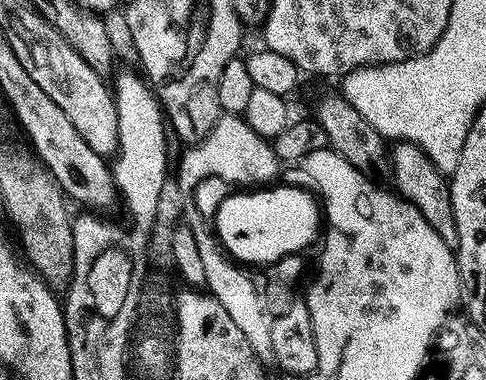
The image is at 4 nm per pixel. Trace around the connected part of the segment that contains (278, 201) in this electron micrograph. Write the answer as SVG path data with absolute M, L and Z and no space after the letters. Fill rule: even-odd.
M282 185L286 186L266 186L253 189L256 191L250 193L235 192L220 204L220 208L218 208L212 221L214 234L223 251L237 263L245 264L244 262L246 262L272 266L283 258L301 253L304 251L302 249L308 247L315 238L317 241L322 228L322 208L317 197L309 189L298 187L301 185ZM248 204L250 207L256 208L256 230L248 231Z

